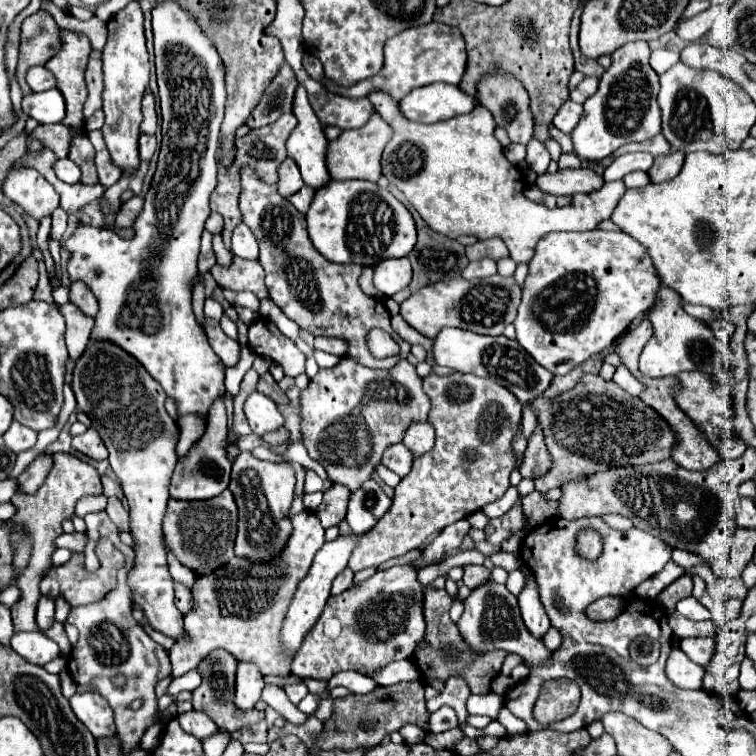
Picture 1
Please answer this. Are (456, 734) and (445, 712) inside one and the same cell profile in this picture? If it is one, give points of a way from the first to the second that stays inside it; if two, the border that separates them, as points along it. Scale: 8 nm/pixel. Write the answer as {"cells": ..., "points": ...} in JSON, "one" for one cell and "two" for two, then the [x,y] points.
{"cells":"two","points":[[427,729],[433,731],[434,733],[441,733],[458,727]]}

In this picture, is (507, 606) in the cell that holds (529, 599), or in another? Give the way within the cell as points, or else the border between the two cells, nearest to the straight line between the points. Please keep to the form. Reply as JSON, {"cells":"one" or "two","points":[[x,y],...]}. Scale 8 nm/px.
{"cells":"two","points":[[517,596],[521,618],[524,620],[529,634],[532,634],[533,638],[537,640],[542,640]]}

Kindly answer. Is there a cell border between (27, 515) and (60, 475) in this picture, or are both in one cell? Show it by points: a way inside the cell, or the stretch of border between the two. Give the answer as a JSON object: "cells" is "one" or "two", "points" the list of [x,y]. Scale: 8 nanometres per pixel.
{"cells":"one","points":[[45,509]]}

